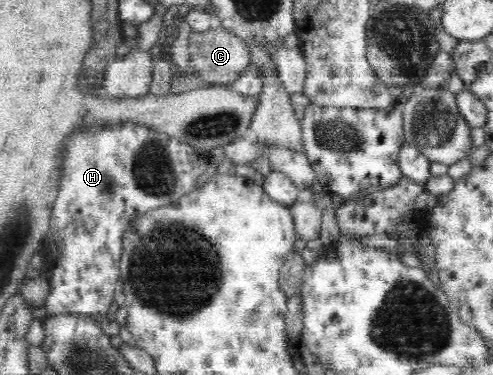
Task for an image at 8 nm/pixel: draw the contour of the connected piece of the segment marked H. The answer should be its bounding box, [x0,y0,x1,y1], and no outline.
[44,121,208,324]

